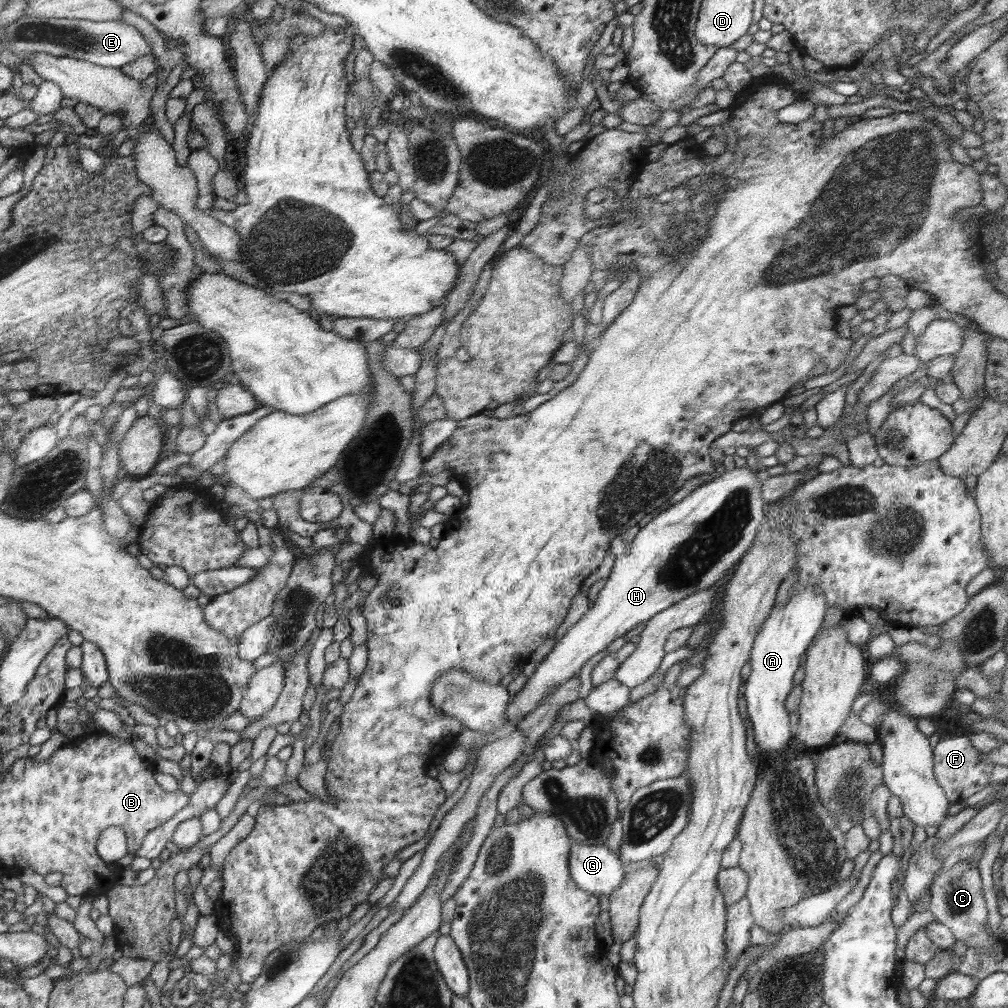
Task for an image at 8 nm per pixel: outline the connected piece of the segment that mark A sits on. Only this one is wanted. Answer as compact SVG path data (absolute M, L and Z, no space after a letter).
M805 588L798 594L792 594L786 605L776 606L756 635L744 699L748 702L748 716L754 726L758 754L761 751L762 754L778 752L793 738L790 732L793 726L790 726L790 716L787 708L784 708L784 702L787 702L794 686L794 672L801 667L806 648L811 646L816 633L820 631L827 609L827 599L821 588Z

